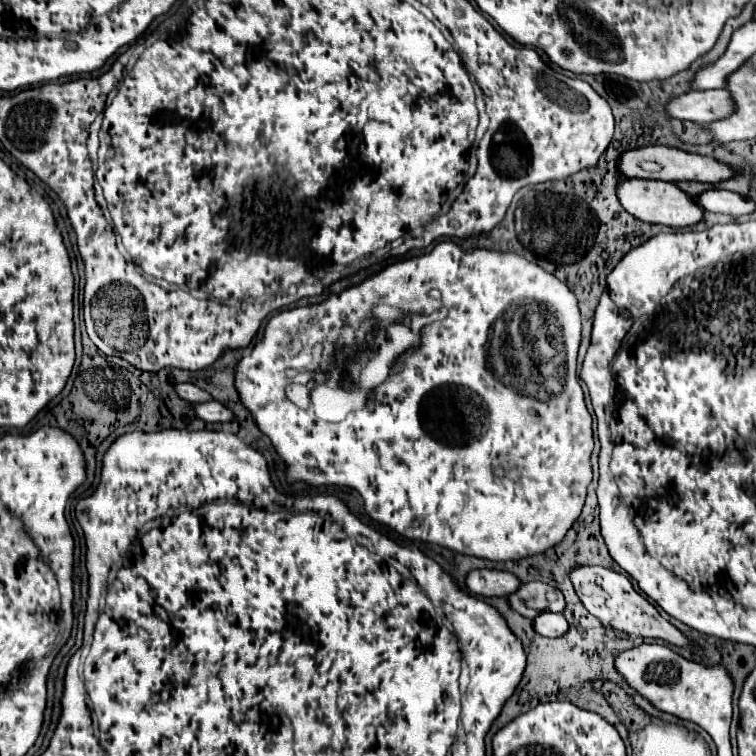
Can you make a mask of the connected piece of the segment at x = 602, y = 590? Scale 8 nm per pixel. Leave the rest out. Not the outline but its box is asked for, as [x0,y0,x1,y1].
[571,567,705,659]

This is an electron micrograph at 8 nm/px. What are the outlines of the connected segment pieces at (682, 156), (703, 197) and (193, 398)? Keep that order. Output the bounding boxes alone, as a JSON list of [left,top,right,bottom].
[[617,145,733,183],[693,189,755,217],[175,383,211,403]]

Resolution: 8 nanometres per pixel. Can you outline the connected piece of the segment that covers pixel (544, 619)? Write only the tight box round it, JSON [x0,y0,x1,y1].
[533,613,569,637]

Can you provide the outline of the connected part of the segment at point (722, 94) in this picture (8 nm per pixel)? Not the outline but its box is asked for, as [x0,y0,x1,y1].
[665,89,731,123]

